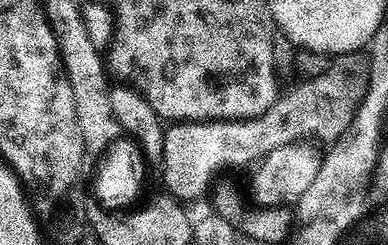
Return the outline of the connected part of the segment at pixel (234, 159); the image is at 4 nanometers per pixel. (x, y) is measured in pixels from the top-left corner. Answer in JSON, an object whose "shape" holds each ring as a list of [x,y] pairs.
{"shape":[[[351,53],[348,55],[340,55],[331,58],[328,69],[324,69],[324,73],[320,73],[320,77],[312,77],[311,79],[302,79],[298,84],[291,89],[290,92],[283,94],[275,101],[269,109],[267,109],[259,119],[233,119],[228,123],[175,123],[171,122],[165,128],[165,135],[160,146],[162,152],[162,179],[166,182],[165,190],[173,195],[179,201],[187,201],[193,195],[202,195],[206,191],[206,186],[210,183],[210,178],[213,177],[214,171],[221,169],[225,163],[231,163],[232,166],[242,167],[245,163],[253,164],[255,161],[261,160],[262,156],[266,155],[272,149],[276,149],[285,143],[295,143],[303,137],[314,137],[310,135],[319,135],[320,138],[326,139],[325,141],[333,141],[340,137],[340,133],[344,133],[344,129],[348,129],[348,125],[352,125],[352,117],[356,117],[356,109],[360,109],[360,105],[364,101],[364,93],[368,89],[368,81],[370,80],[370,61],[365,54]]]}

